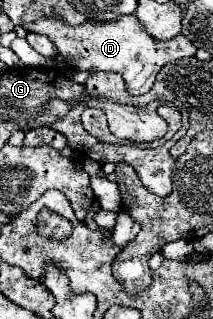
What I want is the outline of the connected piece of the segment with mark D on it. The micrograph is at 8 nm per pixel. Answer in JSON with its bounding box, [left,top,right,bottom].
[23,17,197,95]

